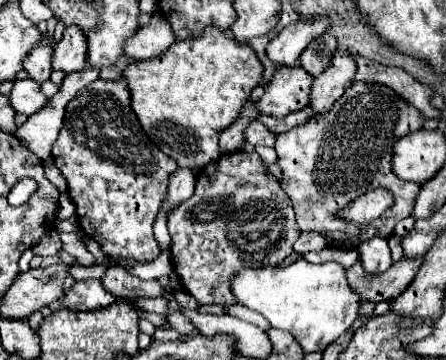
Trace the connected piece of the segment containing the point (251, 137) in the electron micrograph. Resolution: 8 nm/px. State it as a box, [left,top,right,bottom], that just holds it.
[243,120,275,146]

